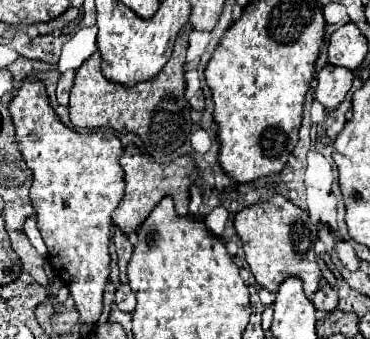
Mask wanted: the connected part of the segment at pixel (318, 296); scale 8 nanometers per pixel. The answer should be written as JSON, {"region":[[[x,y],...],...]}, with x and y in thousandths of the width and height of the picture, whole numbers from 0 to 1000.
{"region":[[[868,832],[862,855],[846,867],[846,903],[868,920],[900,920],[911,909],[911,867],[884,832]]]}

